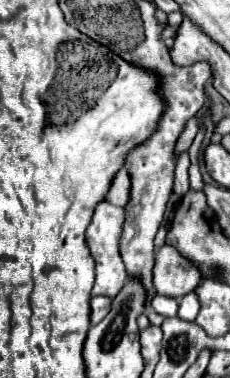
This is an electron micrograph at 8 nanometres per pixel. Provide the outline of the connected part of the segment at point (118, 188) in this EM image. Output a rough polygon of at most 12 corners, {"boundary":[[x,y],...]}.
{"boundary":[[128,170],[114,174],[106,200],[118,206],[128,202]]}

